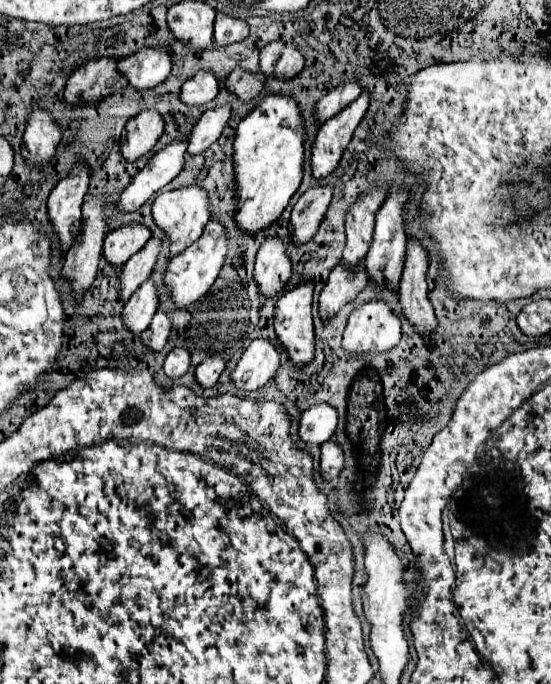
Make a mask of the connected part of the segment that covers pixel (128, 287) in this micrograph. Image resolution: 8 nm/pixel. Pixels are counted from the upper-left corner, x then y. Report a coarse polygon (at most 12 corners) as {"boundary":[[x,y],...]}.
{"boundary":[[151,238],[119,270],[119,300],[151,276],[159,240]]}

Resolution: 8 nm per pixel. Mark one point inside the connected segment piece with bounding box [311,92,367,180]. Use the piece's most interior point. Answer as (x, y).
(333, 137)

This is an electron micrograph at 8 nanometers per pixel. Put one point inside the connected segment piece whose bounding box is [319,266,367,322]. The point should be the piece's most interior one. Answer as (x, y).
(343, 285)

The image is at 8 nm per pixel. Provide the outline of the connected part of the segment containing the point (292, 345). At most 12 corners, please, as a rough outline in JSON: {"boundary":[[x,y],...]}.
{"boundary":[[311,284],[275,306],[277,338],[297,368],[315,358]]}

